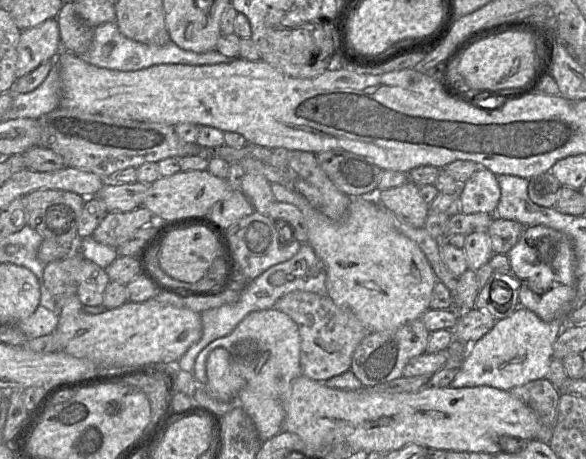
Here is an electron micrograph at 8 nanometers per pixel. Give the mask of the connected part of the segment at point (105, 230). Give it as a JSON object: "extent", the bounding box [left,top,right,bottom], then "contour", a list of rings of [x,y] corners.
{"extent":[92,206,155,247],"contour":[[[140,206],[128,212],[109,212],[92,234],[99,243],[119,247],[138,229],[153,222],[155,215]]]}

